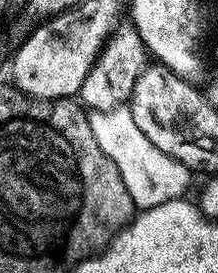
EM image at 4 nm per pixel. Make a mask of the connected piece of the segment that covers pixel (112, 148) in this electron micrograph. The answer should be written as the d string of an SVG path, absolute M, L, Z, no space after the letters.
M119 105L109 110L93 110L88 114L88 123L98 146L117 164L122 180L126 183L126 190L139 211L158 207L159 204L186 194L191 169L160 148L154 147L135 124L129 107Z

